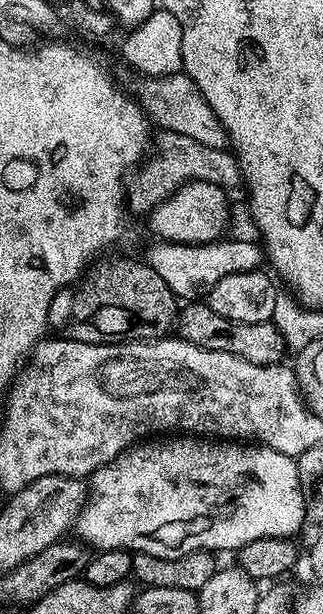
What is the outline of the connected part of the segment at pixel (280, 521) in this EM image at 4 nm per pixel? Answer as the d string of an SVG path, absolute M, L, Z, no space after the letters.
M172 434L167 438L148 438L143 442L137 442L112 459L109 464L102 465L99 470L92 473L90 487L86 492L84 509L80 511L80 516L76 519L74 532L77 532L80 535L77 537L92 550L123 548L131 553L146 553L158 558L182 558L182 554L190 554L191 552L206 551L221 554L220 552L230 551L229 553L231 553L258 538L274 538L275 536L292 538L297 535L295 532L300 527L305 527L305 524L302 490L298 482L298 470L293 457L282 454L273 448L257 446L252 442L213 442L208 438L193 438L188 434Z

